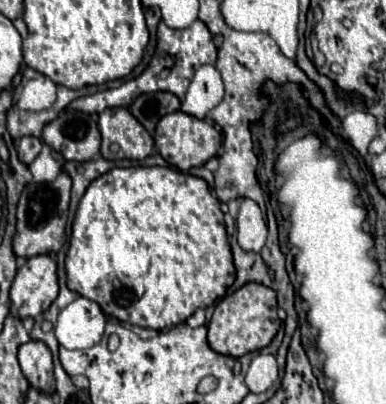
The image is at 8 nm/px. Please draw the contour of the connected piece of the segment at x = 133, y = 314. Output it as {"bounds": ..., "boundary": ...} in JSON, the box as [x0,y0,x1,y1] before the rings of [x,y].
{"bounds":[66,167,236,331],"boundary":[[[116,167],[116,169],[110,169],[108,173],[100,175],[98,179],[94,179],[92,185],[88,185],[84,197],[78,203],[78,211],[74,217],[70,247],[66,253],[66,273],[68,273],[68,289],[80,293],[82,297],[88,297],[90,301],[96,301],[104,309],[106,315],[112,315],[122,323],[128,321],[130,325],[150,327],[150,329],[158,329],[158,331],[186,321],[198,307],[206,309],[208,305],[212,305],[216,299],[224,297],[226,289],[236,279],[236,269],[234,269],[232,251],[228,245],[224,213],[220,211],[220,201],[210,193],[210,187],[202,177],[194,177],[190,173],[182,173],[182,171],[170,169],[170,167],[128,167],[128,169]]]}

